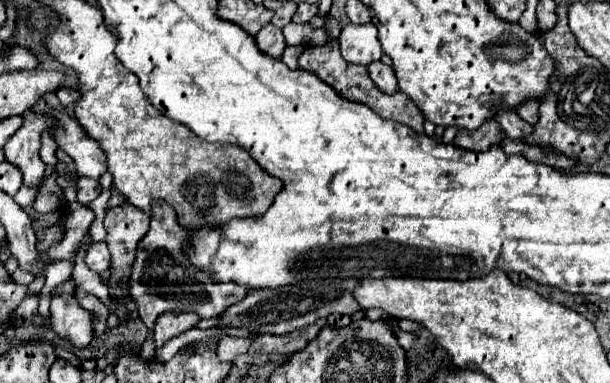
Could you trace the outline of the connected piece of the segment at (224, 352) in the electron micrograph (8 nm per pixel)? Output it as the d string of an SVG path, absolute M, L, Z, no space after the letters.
M223 337L217 345L217 359L219 361L233 361L239 353L245 353L251 345L251 339L243 337Z

